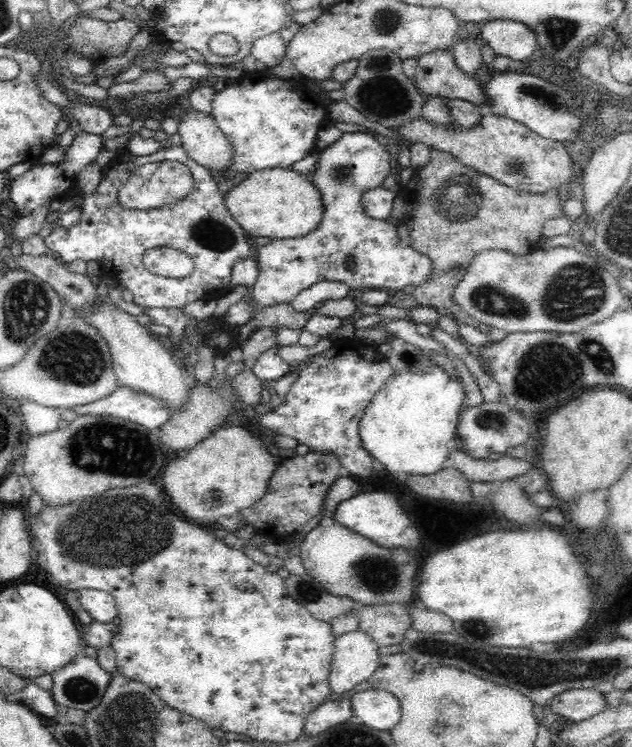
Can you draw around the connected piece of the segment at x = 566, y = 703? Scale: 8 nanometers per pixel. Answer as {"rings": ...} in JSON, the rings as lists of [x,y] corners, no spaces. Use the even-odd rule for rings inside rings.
{"rings":[[[597,688],[572,689],[548,702],[550,708],[568,721],[582,722],[606,710],[606,695]]]}

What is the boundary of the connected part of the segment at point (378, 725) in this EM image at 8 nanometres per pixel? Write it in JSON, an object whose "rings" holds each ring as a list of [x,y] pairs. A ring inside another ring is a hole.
{"rings":[[[368,689],[352,692],[349,699],[351,711],[362,725],[374,730],[389,731],[401,720],[399,700],[384,690]]]}

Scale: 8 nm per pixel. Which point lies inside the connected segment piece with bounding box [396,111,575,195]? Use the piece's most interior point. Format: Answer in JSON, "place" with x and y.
{"place":[507,150]}

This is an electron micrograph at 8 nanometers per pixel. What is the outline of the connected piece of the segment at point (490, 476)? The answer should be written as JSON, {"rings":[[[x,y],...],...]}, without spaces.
{"rings":[[[452,446],[448,456],[449,465],[462,472],[472,483],[490,483],[496,485],[500,481],[513,480],[515,477],[532,470],[527,459],[514,459],[510,456],[480,460],[470,458],[464,452]]]}

